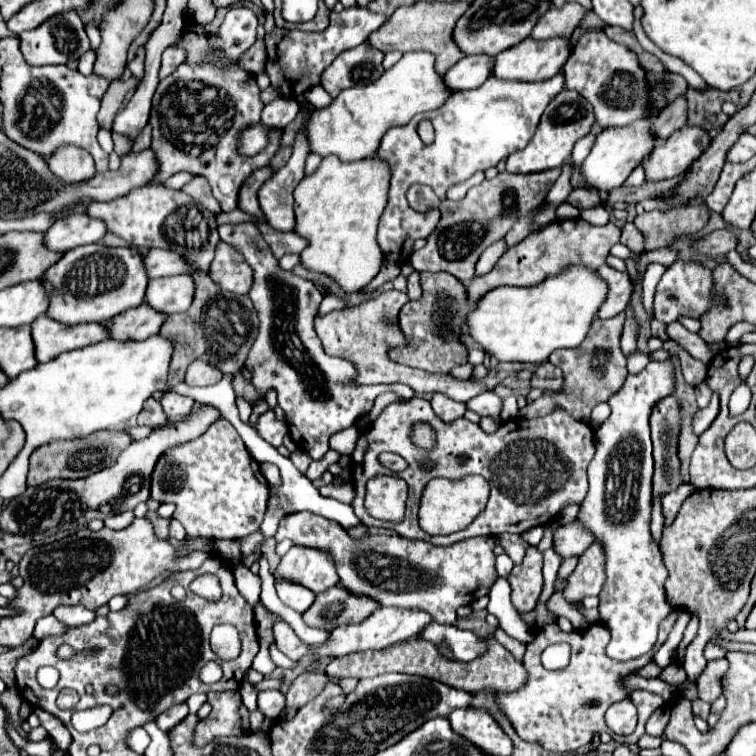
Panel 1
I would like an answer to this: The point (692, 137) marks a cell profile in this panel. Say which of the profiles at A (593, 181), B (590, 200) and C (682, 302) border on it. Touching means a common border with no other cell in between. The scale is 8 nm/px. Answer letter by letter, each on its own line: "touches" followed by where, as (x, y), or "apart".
A: touches (647, 153)
B: apart
C: apart

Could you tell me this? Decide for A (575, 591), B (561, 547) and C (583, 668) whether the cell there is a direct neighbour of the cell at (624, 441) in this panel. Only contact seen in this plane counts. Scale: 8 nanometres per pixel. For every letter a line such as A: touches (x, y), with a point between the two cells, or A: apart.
A: touches (603, 565)
B: touches (585, 529)
C: touches (635, 657)

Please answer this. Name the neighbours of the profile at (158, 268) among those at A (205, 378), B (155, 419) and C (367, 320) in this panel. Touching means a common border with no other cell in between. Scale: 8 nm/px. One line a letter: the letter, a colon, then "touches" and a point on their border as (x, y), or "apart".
A: apart
B: apart
C: apart

